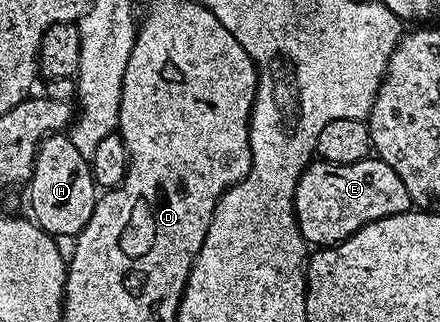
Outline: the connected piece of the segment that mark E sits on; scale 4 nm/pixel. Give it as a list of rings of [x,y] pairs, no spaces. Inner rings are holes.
[[[316,158],[298,178],[292,208],[305,245],[331,246],[342,243],[370,222],[413,211],[414,205],[402,178],[378,158],[349,164]]]

